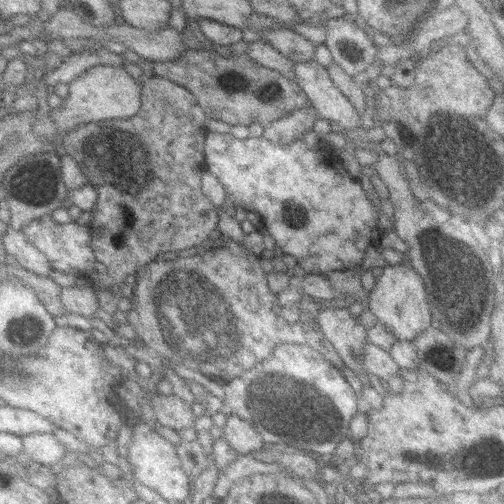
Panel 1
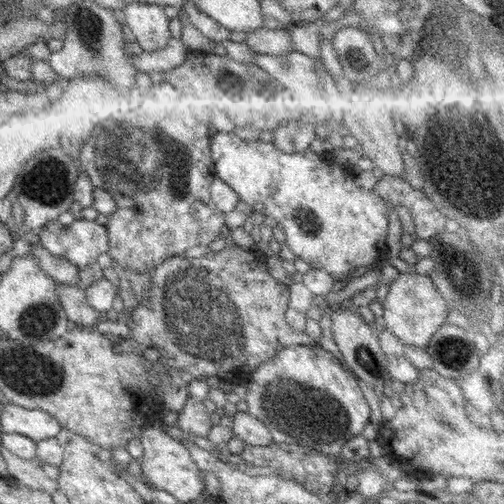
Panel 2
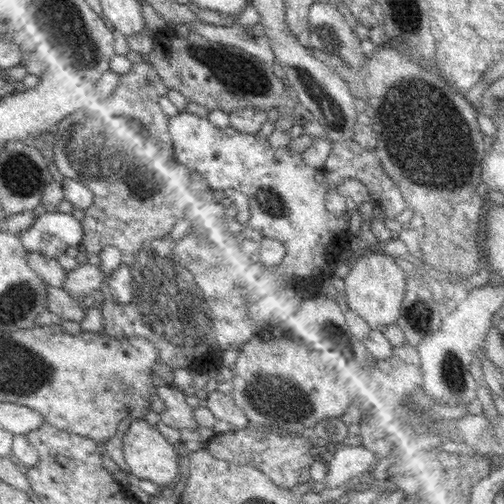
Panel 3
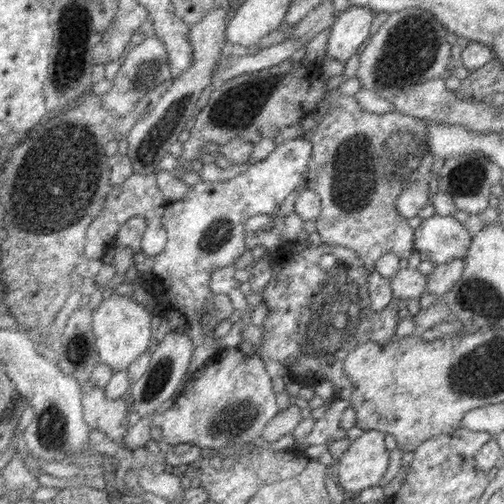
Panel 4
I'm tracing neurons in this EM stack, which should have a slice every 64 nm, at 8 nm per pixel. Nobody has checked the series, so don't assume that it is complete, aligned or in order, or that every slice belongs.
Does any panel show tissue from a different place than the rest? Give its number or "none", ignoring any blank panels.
none

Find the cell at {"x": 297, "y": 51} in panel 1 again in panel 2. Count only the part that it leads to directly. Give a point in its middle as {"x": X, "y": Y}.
{"x": 266, "y": 42}

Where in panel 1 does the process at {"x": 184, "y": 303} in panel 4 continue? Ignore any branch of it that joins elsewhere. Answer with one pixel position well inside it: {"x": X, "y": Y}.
{"x": 322, "y": 218}

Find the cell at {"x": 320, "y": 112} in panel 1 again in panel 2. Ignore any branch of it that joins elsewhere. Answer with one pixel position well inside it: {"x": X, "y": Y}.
{"x": 300, "y": 73}

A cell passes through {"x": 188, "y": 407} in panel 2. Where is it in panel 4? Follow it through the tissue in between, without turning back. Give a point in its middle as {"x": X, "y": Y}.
{"x": 326, "y": 428}

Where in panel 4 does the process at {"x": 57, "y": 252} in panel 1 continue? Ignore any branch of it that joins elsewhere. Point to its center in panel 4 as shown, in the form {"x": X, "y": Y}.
{"x": 444, "y": 239}

